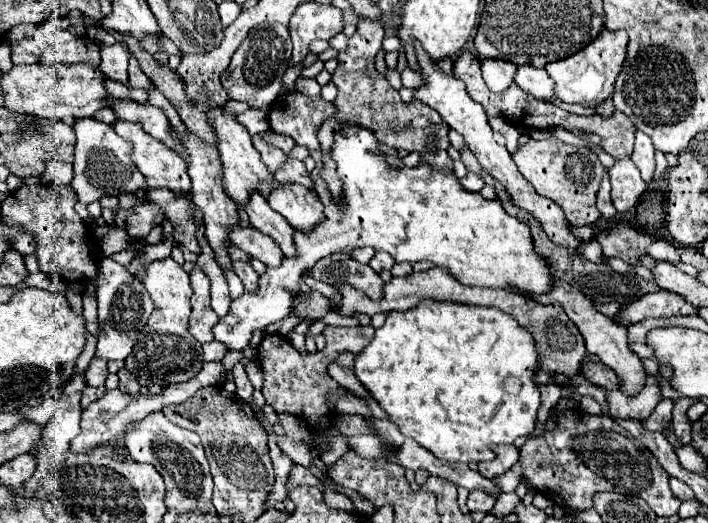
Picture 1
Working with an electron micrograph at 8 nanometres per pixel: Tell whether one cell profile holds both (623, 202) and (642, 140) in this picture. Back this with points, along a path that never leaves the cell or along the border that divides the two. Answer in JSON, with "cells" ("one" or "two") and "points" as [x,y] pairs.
{"cells":"two","points":[[631,157],[631,159],[634,161],[634,164],[638,167],[638,170],[641,172],[644,182],[647,183]]}

